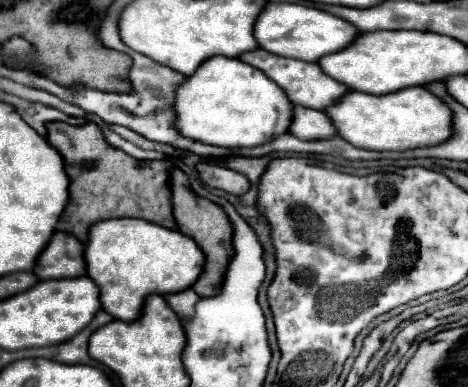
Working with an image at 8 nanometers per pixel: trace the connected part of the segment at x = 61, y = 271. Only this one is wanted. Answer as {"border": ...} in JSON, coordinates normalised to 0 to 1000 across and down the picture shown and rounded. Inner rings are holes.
{"border":[[[118,599],[96,646],[83,656],[71,703],[83,724],[182,713],[177,630],[152,605]]]}

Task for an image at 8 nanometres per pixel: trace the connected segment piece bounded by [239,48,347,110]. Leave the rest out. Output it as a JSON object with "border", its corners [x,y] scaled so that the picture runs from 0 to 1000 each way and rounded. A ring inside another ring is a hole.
{"border":[[[553,124],[553,134],[528,134],[528,145],[511,145],[511,155],[536,165],[541,176],[553,176],[566,196],[588,207],[613,238],[613,253],[626,269],[643,269],[652,279],[694,284],[703,269],[720,264],[741,238],[741,227],[729,212],[720,212],[707,196],[690,191],[682,165],[656,165],[647,155],[622,155],[622,150],[588,145],[588,140],[571,134],[571,129],[558,129],[558,124]]]}

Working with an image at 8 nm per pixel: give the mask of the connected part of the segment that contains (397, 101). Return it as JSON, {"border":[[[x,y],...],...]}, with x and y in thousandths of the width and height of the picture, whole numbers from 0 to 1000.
{"border":[[[870,227],[870,238],[835,238],[835,248],[784,248],[750,233],[733,248],[733,269],[699,279],[699,300],[733,362],[784,388],[929,377],[964,351],[964,284],[908,227]]]}

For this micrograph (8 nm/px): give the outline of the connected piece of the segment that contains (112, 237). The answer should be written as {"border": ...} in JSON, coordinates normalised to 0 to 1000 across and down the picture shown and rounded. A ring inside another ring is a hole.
{"border":[[[241,563],[241,568],[203,574],[190,589],[190,620],[182,641],[186,641],[186,708],[212,739],[216,796],[241,822],[263,827],[263,832],[280,832],[297,822],[301,791],[318,760],[353,765],[353,760],[408,744],[417,724],[425,718],[438,682],[438,661],[417,630],[417,620],[408,620],[404,610],[391,610],[378,594],[361,594],[361,589],[348,589],[310,568],[293,568],[293,563]]]}

